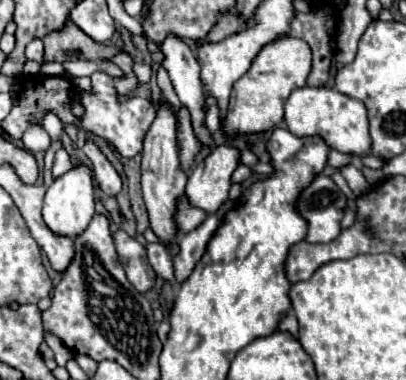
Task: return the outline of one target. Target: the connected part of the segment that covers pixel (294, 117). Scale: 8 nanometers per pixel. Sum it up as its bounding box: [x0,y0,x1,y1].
[285,88,371,158]

